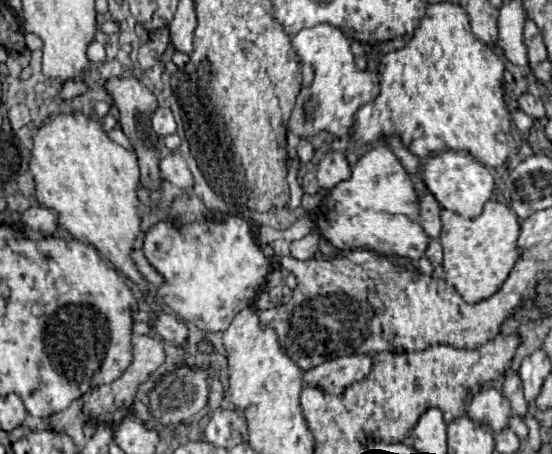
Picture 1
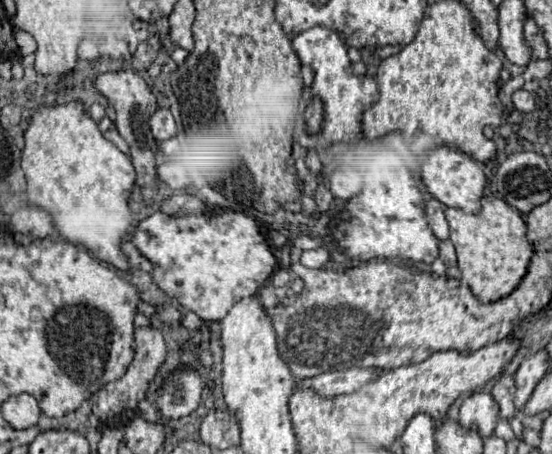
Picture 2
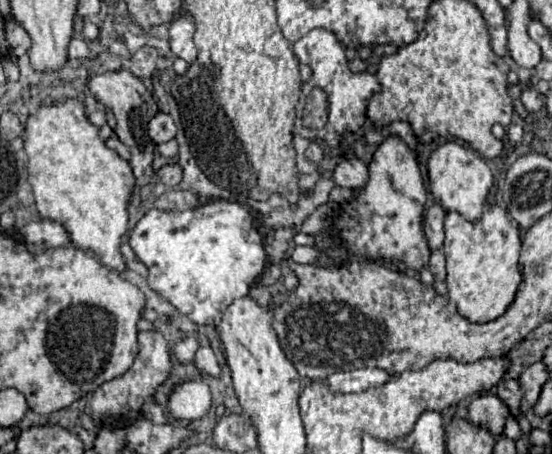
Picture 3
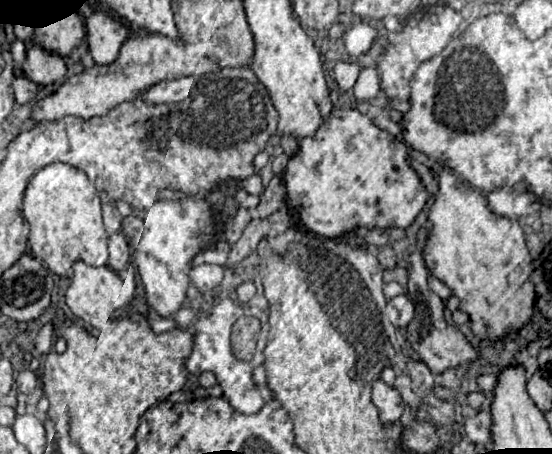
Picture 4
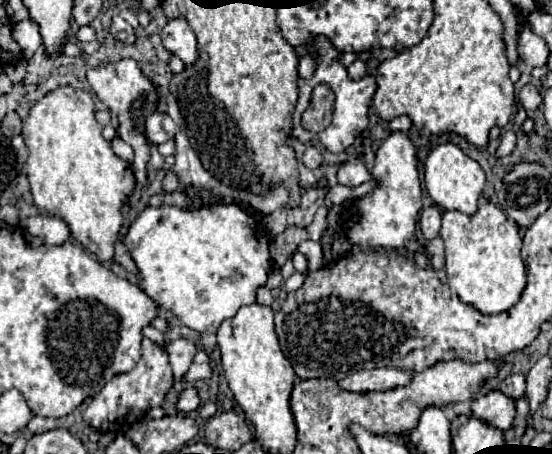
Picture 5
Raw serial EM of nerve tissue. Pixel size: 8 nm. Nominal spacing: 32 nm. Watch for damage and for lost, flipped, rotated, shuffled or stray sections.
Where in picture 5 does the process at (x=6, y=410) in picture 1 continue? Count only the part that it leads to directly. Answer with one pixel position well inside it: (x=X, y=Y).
(x=9, y=413)

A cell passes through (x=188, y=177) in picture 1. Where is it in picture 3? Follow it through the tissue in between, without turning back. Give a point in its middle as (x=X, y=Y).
(x=170, y=174)

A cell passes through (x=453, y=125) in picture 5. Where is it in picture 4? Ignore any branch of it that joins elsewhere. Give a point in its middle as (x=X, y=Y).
(x=108, y=372)

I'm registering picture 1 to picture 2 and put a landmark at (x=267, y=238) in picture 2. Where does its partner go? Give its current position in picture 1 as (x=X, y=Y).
(x=260, y=238)

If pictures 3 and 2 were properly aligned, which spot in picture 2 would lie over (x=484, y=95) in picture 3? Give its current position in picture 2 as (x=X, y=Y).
(x=476, y=96)

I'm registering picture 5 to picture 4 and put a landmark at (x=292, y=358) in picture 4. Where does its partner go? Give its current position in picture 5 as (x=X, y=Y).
(x=271, y=85)

